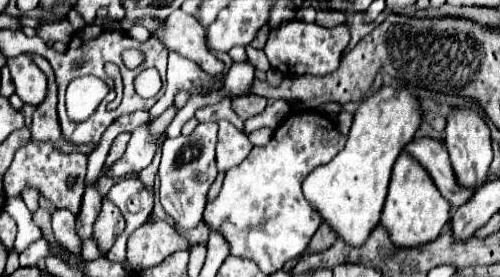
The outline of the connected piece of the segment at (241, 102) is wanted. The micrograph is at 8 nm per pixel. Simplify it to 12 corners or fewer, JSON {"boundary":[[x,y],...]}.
{"boundary":[[260,95],[232,99],[240,119],[262,113],[266,99]]}

